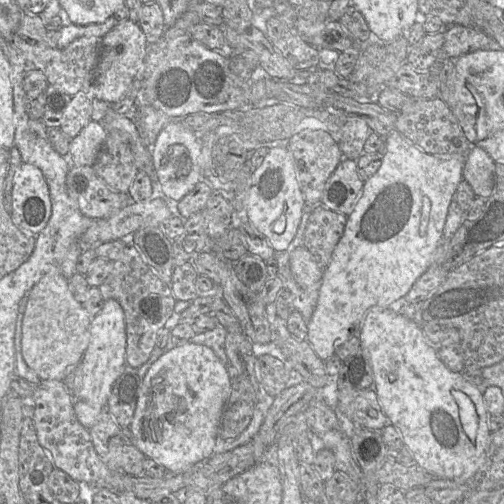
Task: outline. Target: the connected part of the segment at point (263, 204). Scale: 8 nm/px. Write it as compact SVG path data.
M270 148L260 166L251 172L247 221L268 239L275 251L287 250L297 232L304 205L303 193L288 148Z

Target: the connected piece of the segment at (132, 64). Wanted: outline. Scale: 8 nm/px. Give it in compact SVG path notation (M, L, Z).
M126 20L118 23L102 38L102 50L95 73L91 95L109 104L119 101L130 88L133 79L145 61L148 42L138 23Z

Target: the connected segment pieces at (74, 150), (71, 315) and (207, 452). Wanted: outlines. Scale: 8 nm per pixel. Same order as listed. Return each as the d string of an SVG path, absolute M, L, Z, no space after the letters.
M90 121L70 141L68 160L75 166L93 166L106 139L107 130L102 122Z
M50 269L28 292L28 302L22 323L22 355L28 367L42 381L64 381L80 363L90 339L91 316L78 302L69 287L68 280L59 269Z
M191 342L175 346L150 366L141 381L130 425L133 445L146 458L151 458L162 465L168 473L179 473L192 466L200 466L219 447L220 424L231 387L232 379L226 367L211 348Z

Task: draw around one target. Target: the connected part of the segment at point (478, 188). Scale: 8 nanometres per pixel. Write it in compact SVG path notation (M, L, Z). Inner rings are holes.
M472 146L463 165L463 180L469 183L475 196L487 199L495 190L495 162L480 147Z

